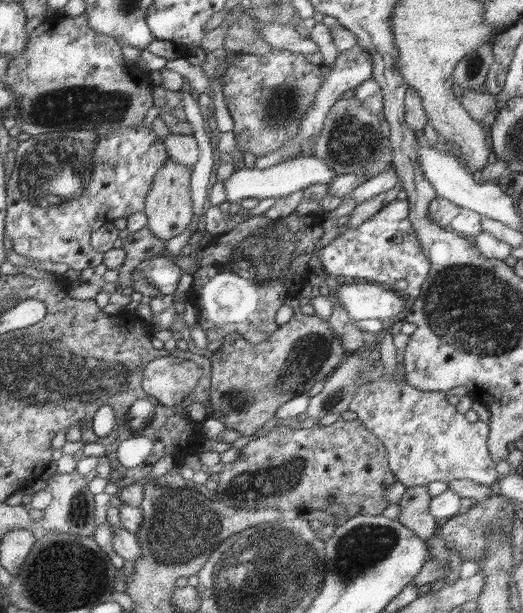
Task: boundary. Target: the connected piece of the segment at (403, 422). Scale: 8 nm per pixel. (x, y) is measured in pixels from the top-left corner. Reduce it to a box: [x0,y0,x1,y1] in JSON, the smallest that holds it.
[348,355,498,487]

